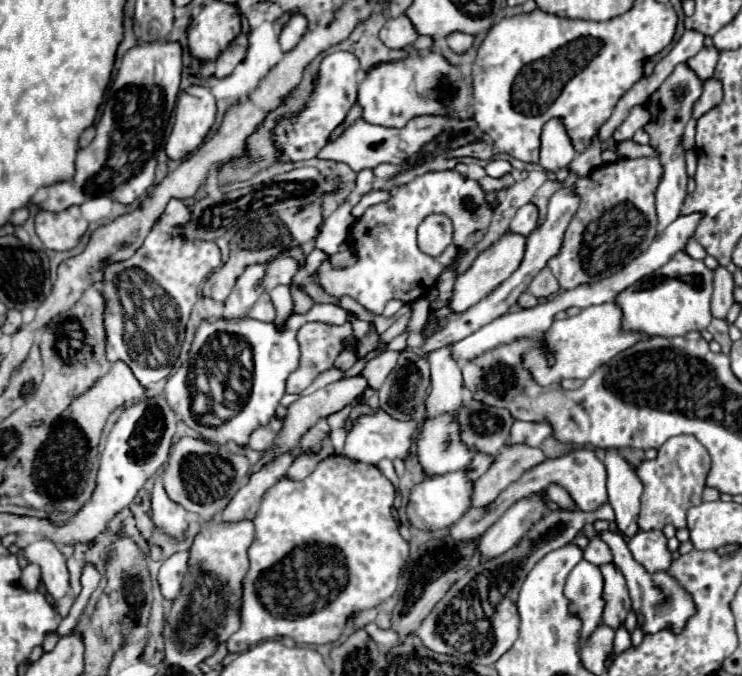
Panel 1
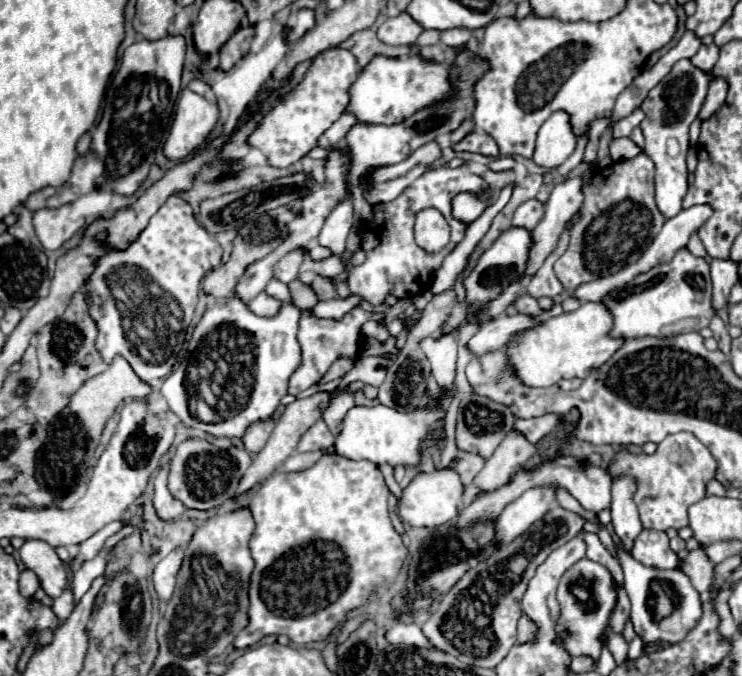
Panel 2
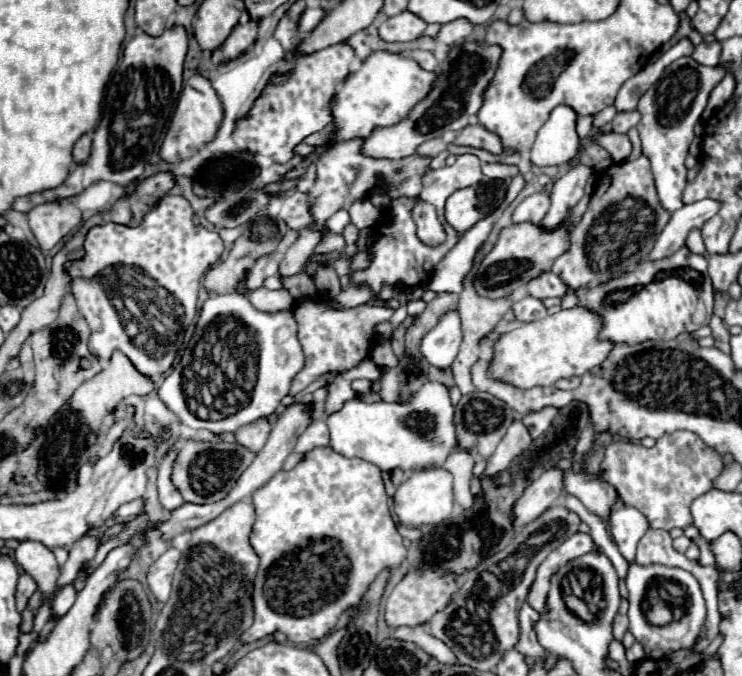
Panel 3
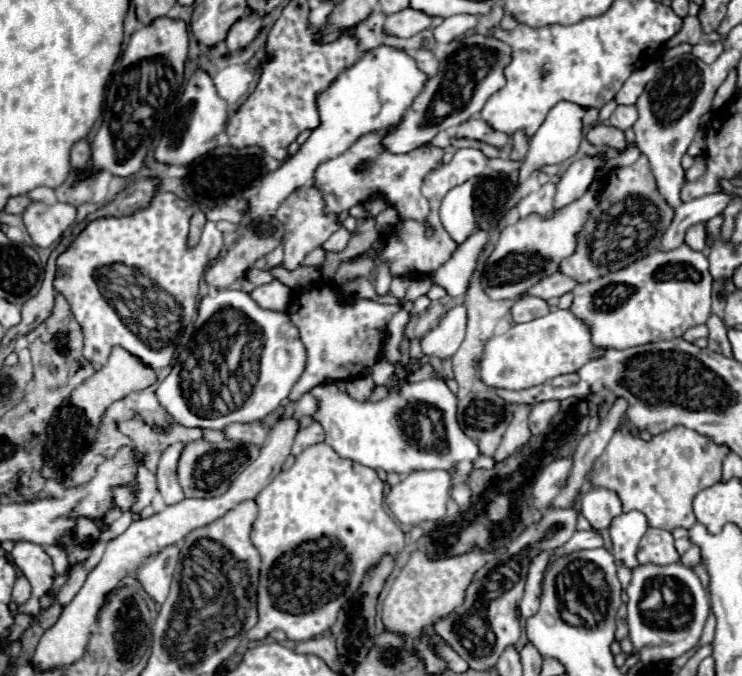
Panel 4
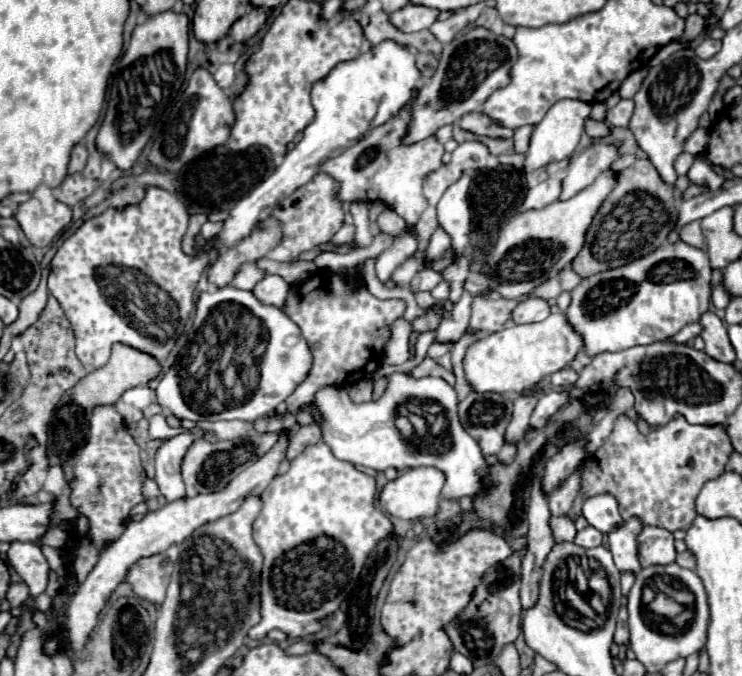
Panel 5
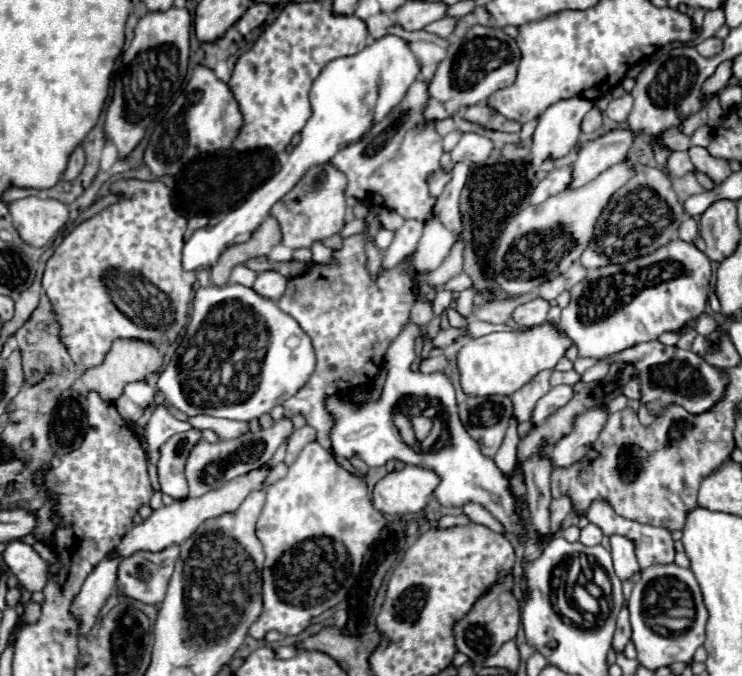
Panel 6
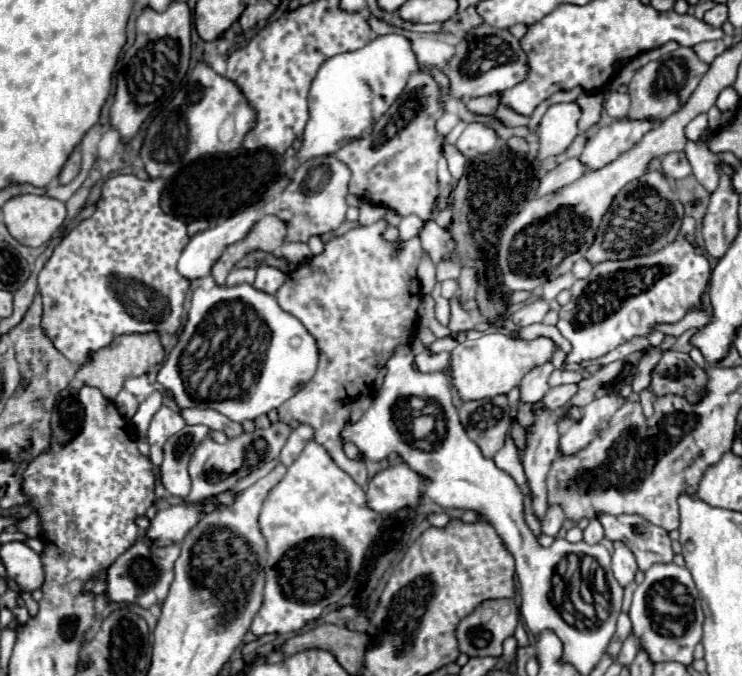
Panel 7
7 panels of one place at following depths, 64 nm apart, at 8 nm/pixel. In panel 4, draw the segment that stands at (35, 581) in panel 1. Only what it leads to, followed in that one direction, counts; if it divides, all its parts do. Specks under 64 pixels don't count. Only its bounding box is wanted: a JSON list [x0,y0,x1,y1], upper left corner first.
[12,576,32,604]

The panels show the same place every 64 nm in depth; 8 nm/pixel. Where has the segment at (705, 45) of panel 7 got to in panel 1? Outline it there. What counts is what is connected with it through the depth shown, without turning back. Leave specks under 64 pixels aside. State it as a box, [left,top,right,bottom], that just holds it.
[688,46,718,80]

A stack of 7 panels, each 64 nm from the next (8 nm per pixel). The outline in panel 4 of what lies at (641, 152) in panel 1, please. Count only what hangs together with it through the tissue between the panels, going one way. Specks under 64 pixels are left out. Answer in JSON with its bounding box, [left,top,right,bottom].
[586,124,626,148]

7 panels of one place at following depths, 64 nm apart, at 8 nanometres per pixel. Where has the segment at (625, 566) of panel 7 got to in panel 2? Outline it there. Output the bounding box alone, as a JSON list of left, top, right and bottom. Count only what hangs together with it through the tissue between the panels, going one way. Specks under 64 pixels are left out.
[610,476,644,554]

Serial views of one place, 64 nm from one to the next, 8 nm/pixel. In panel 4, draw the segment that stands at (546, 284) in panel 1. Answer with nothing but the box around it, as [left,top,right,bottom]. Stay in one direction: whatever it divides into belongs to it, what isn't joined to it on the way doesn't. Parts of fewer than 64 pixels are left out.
[528,272,576,300]

